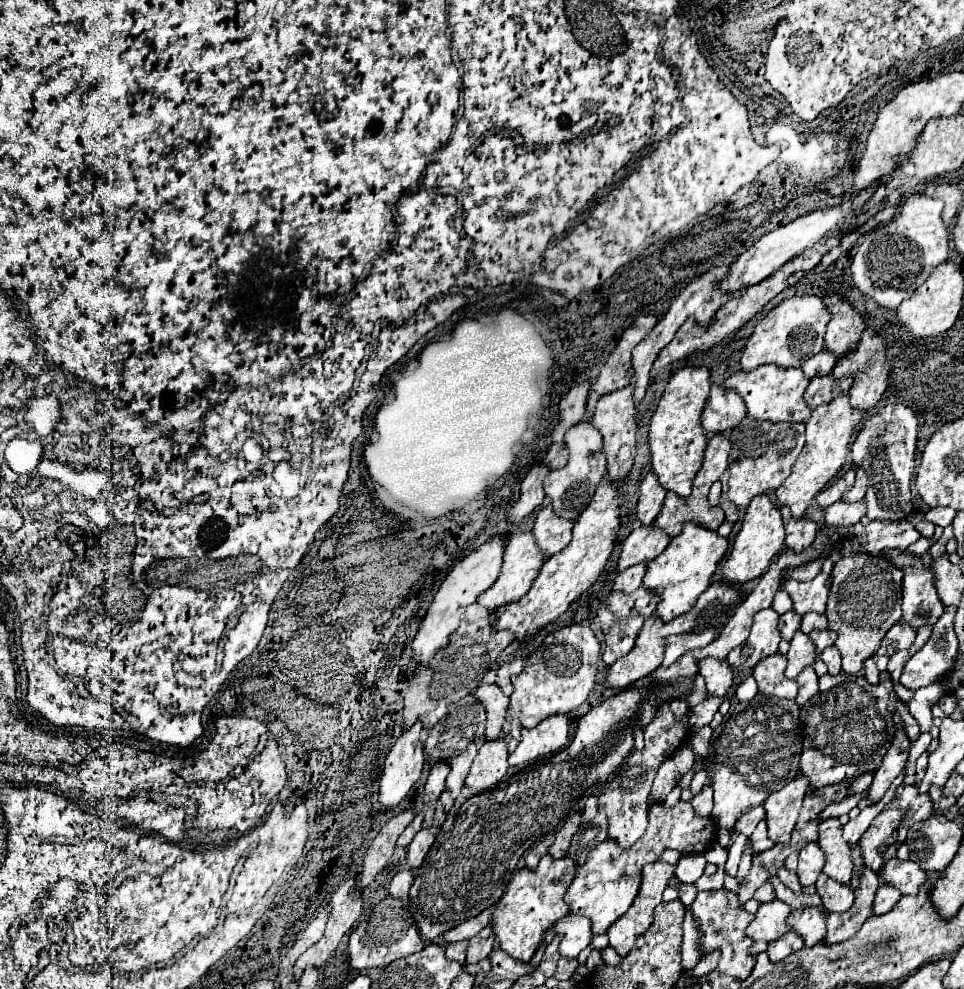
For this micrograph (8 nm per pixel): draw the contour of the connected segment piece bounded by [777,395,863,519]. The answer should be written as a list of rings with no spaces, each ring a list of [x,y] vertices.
[[[839,395],[831,403],[825,403],[817,409],[813,409],[811,419],[807,421],[807,441],[803,445],[803,451],[799,453],[791,475],[783,481],[779,491],[779,505],[789,507],[795,519],[801,519],[811,503],[811,499],[827,487],[827,483],[837,475],[837,471],[843,467],[849,455],[849,443],[853,441],[853,435],[861,429],[863,413],[857,409],[851,409],[849,395]]]

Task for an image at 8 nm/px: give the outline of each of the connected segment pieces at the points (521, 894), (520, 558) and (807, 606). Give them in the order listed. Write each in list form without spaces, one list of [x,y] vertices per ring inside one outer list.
[[[545,855],[535,871],[519,869],[511,883],[507,885],[505,895],[501,897],[497,909],[491,917],[491,927],[495,933],[495,941],[499,949],[509,953],[513,959],[529,961],[535,949],[539,947],[539,941],[543,933],[561,917],[567,915],[567,905],[563,905],[563,893],[567,891],[567,885],[571,883],[571,877],[575,877],[575,861],[573,859],[553,859]]]
[[[531,533],[513,535],[505,545],[497,581],[477,597],[477,603],[487,609],[497,609],[517,601],[531,587],[531,581],[535,579],[535,573],[539,573],[543,561],[543,553],[539,553]]]
[[[821,571],[815,579],[811,581],[793,581],[787,579],[783,583],[783,589],[789,593],[793,601],[793,611],[797,615],[805,615],[809,611],[813,613],[825,613],[825,603],[829,595],[829,583],[827,583],[827,571]]]

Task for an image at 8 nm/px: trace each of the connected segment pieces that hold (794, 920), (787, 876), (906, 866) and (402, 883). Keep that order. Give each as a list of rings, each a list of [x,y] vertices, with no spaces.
[[[819,909],[793,911],[787,917],[787,925],[805,941],[805,947],[813,947],[825,937],[825,917]]]
[[[783,867],[783,869],[777,871],[777,877],[779,877],[779,881],[781,881],[783,885],[787,885],[791,891],[801,893],[801,885],[799,885],[799,881],[797,881],[797,873],[795,873],[795,871],[787,871],[787,869]]]
[[[893,857],[885,861],[883,869],[879,871],[879,881],[883,881],[883,885],[893,885],[901,891],[901,895],[913,895],[927,881],[927,873],[913,861],[901,861]]]
[[[399,871],[391,881],[389,895],[395,897],[395,899],[403,899],[403,895],[407,897],[407,889],[411,887],[411,881],[413,881],[413,873],[411,871]]]

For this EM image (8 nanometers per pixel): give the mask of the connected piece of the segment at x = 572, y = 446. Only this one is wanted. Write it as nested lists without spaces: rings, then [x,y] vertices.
[[[577,423],[565,433],[565,445],[569,451],[569,463],[563,469],[549,471],[549,475],[543,481],[545,495],[551,499],[553,511],[567,521],[575,521],[583,509],[591,503],[595,487],[599,481],[605,477],[607,467],[605,467],[605,457],[603,457],[603,443],[599,437],[599,431],[591,423]]]

